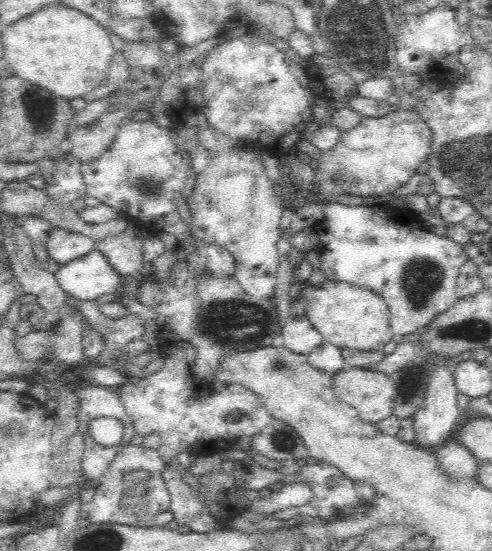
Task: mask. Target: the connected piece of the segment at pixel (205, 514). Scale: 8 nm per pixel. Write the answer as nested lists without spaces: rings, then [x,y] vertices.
[[[168,466],[162,472],[162,479],[169,490],[171,504],[169,511],[174,513],[174,522],[192,533],[208,533],[216,530],[218,520],[210,516],[204,493],[182,480],[180,469],[174,471]]]

